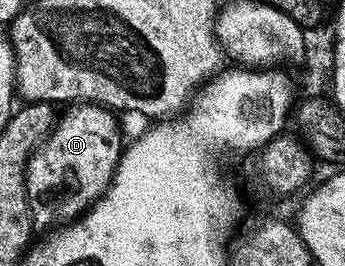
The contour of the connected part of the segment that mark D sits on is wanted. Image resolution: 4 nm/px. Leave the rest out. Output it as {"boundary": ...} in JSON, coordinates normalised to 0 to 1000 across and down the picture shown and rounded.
{"boundary":[[[220,383],[177,421],[186,425],[171,425],[151,492],[84,583],[96,586],[81,617],[67,620],[70,718],[90,831],[107,861],[151,865],[235,823],[313,703],[354,568],[339,440],[299,391]]]}

